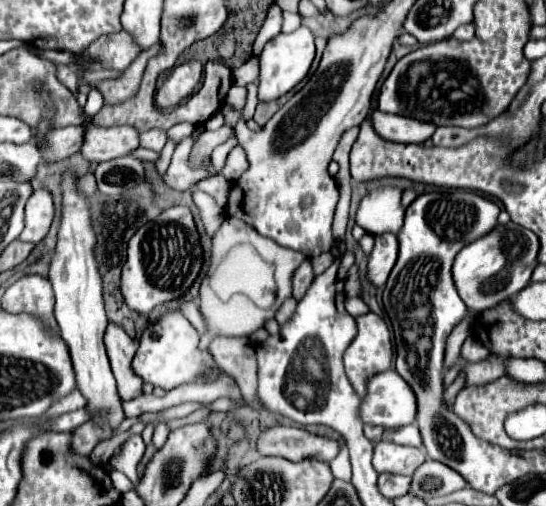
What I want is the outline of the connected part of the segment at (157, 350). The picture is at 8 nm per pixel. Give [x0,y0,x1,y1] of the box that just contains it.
[132,313,216,391]

